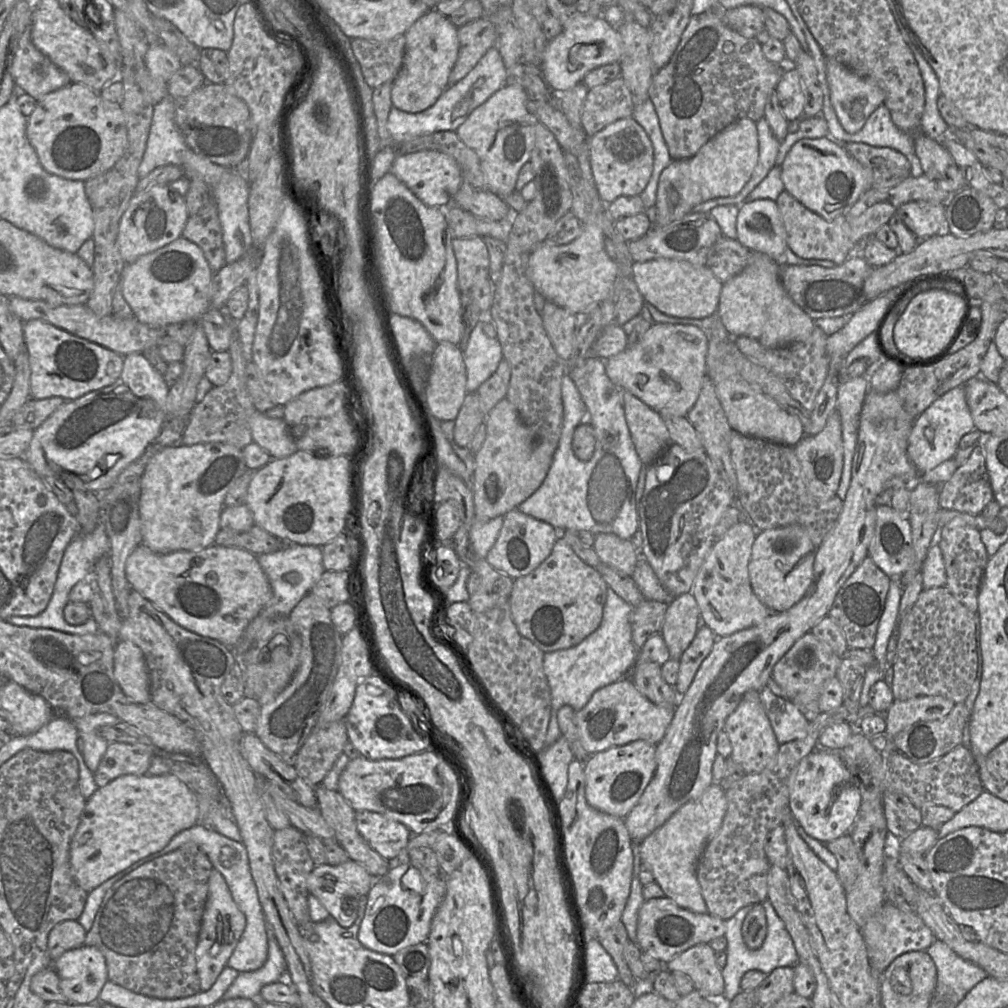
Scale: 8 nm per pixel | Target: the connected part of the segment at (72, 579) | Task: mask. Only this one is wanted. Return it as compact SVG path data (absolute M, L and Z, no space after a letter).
M99 523L96 528L88 534L79 534L66 547L62 562L58 571L57 580L54 586L52 597L46 609L34 617L9 617L8 623L18 627L47 628L74 635L95 634L99 631L99 626L91 617L81 625L71 625L67 623L63 616L63 610L69 603L69 593L79 582L90 578L96 561L102 556L109 555L110 543L103 523Z

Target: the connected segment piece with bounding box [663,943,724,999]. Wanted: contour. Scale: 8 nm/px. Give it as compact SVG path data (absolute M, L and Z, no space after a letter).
M700 943L687 949L663 967L669 972L685 974L694 984L695 990L704 994L705 998L723 998L722 972L716 964L715 951L709 943Z

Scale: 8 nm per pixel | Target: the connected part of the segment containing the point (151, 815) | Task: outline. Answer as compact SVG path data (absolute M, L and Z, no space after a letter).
M172 773L161 776L123 775L98 788L87 800L80 824L70 844L72 875L86 892L127 869L135 862L161 851L171 839L183 830L198 823L198 798Z

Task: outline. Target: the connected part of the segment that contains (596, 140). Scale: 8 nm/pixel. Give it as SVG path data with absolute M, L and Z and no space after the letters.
M623 118L589 138L589 160L595 185L604 203L612 203L620 196L639 196L653 171L652 142L636 120Z

